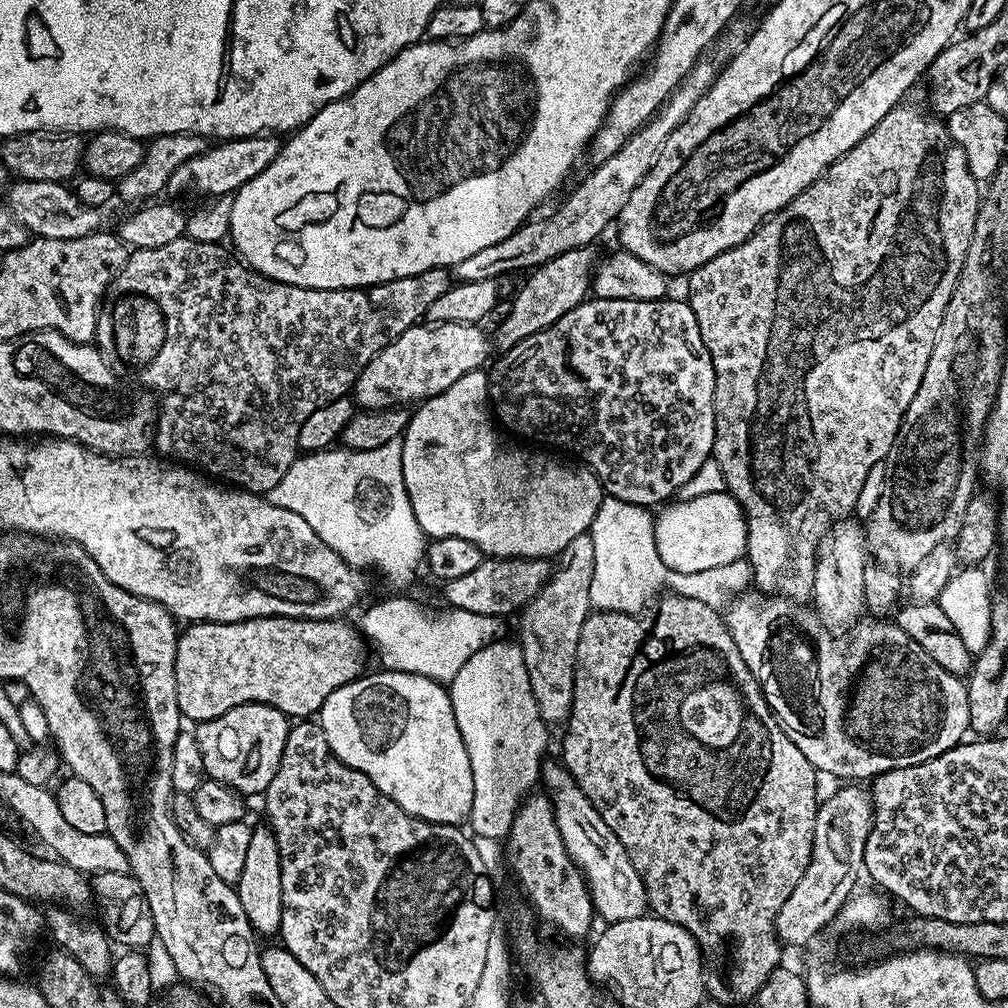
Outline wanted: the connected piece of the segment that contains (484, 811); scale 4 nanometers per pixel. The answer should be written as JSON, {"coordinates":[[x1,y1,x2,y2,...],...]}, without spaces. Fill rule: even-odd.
{"coordinates":[[510,640,483,647,463,664,458,674,449,681,448,689,455,722,470,757,474,779,474,797,468,815,469,831,479,839,503,841,507,839,516,810,523,798,535,783,539,783,544,762,542,756,548,742,548,728,541,718,537,702,534,701,523,648]]}

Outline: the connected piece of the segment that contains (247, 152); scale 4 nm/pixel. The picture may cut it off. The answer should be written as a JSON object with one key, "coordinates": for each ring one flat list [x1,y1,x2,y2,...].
{"coordinates":[[272,134,247,136,217,143,209,147,208,151,198,154,198,158,190,158,190,162,182,162,182,166,174,170,168,188,176,192,182,191,183,188,193,188,194,191,208,196,204,198,235,194,246,182,250,182,250,178,258,178,258,174,262,174,262,170,266,170,266,166,274,162,281,147,281,141]]}

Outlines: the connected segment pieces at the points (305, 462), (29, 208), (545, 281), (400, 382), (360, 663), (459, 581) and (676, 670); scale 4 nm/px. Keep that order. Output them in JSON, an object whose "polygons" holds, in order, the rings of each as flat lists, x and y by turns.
{"polygons":[[[403,439,386,442,386,446,378,446,378,450,358,450,349,452,343,446,331,450,301,455,286,470,286,478,274,486,266,494,266,498,274,506,282,506,286,510,294,510,294,514,302,514,306,518,310,530,330,546,342,559,361,570,377,568,382,575,388,576,394,589,411,582,416,571,422,568,426,537,422,526,418,526,418,518,414,518,414,506,410,506,410,498,406,494,406,482,402,478,402,446]],[[17,179,7,185,8,208,22,222,26,231,33,237,46,238,86,238,91,232,99,232,105,227,101,209,86,206,78,202,75,191,64,182,34,182,33,180]],[[595,247,575,248,566,254,558,254,550,262,531,269,527,273,528,281,517,290,516,296,511,297,512,309,510,318,506,318,500,324,495,325,494,344,500,350,507,350,518,346,526,338,546,330,558,318,562,318,570,310,574,310,579,304,583,304,589,295,592,286,592,274,597,263]],[[417,322,413,328,406,330,398,338,394,338,394,342,390,342,390,346,383,348,364,367,362,374,358,374,354,385,355,403,365,412,381,412,387,408,412,406,417,402,428,400,431,396,442,394,442,390,446,390,446,386,454,386,454,382,462,378,462,374,470,374,483,369,489,363,490,336,489,333,487,336,482,329,480,324]],[[263,616,262,618,250,618,242,622,218,622,210,624,207,622,192,622,188,628,179,633,176,637,176,657,174,658,174,678,176,679,176,697,180,707,181,717,185,721,203,722,213,720,226,710,234,710,234,706,239,704,269,704,278,710,282,710,284,715,289,718,312,718,319,713,320,707,338,690,338,686,346,686,351,680,356,679,365,671,364,668,364,646,366,640,355,627,353,629,347,624,347,619,337,618,334,620,307,620,297,616]],[[497,556,495,558,486,558,482,563,478,565,474,570,469,570,468,573,462,574,462,578,454,578,453,580,443,581,442,588,444,588,444,600,449,609,455,610,460,614,467,614,469,616,475,616,476,614,482,615,494,615,501,616,503,618,510,617,511,612,513,614,519,613,523,608,525,608,528,604,528,601,533,600,535,596,538,594,538,590,542,590,542,586,546,586,546,582,552,576,554,564,551,559,548,558,530,558,529,560,523,560,520,556]],[[675,594,661,595,655,601,651,610,645,611,640,615,631,612,589,611,586,622,582,622,582,634,578,634,578,654,576,655,576,669,574,670,574,698,572,699,572,709,568,715,568,723,563,732,564,757,562,757,562,763,574,778,574,782,582,790,582,794,586,798,590,798,594,810,598,810,598,814,602,814,602,822,606,822,606,826,610,826,610,830,614,830,614,834,618,834,618,842,622,842,622,846,626,846,626,854,630,854,630,862,634,862,634,870,638,870,638,874,642,878,642,886,648,895,648,907,651,915,661,916,666,922,674,922,678,926,682,926,682,930,689,932,695,938,697,946,700,947,700,954,704,957,705,993,709,997,713,996,720,1004,744,1004,747,1000,748,1003,755,1001,758,990,762,990,766,978,776,968,781,967,782,964,782,960,780,960,782,945,776,939,776,915,778,910,782,910,786,898,790,898,794,886,798,886,798,882,806,874,806,866,812,857,816,809,818,807,818,799,816,800,816,779,818,779,818,773,816,767,806,758,806,754,802,754,802,750,798,750,798,746,794,746,794,742,790,742,790,738,784,732,784,727,777,722,776,715,772,712,772,707,768,705,764,697,764,689,760,687,759,682,754,678,750,666,746,666,738,646,734,646,734,638,730,634,728,625,724,622,723,615,717,609,706,606,706,602,698,602,698,598,677,596]]]}

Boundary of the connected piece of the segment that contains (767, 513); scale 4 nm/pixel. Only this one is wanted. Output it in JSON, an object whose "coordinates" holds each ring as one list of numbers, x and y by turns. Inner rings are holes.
{"coordinates":[[901,102,896,105,862,142,858,142,842,158,838,158,831,164,820,177,802,194,798,194,782,210,778,210,774,215,768,217,764,223,760,224,738,246,710,258,701,268,695,268,687,277,688,293,686,299,688,305,694,310,694,318,698,322,698,334,702,334,702,342,706,342,706,350,712,359,716,381,714,382,714,410,716,411,716,433,714,434,714,446,712,447,712,456,718,462,718,466,724,475,724,487,731,496,738,501,740,507,744,510,744,518,748,521,748,550,746,559,752,565,752,578,755,587,761,593,770,596,785,596,788,600,804,602,812,595,814,586,814,576,816,574,816,553,820,550,820,545,832,525,837,520,843,520,851,517,856,508,856,503,860,500,860,495,864,492,864,487,868,484,868,475,876,468,879,460,887,461,892,454,892,448,896,445,898,430,902,426,902,418,906,410,910,410,910,402,914,394,918,394,918,386,922,386,922,374,926,374,926,362,930,362,930,350,934,350,934,338,938,338,938,330,942,326,942,318,946,314,946,306,950,302,950,294,954,294,954,286,958,282,958,274,962,270,962,262,966,258,966,250,970,250,970,238,974,234,974,226,978,218,978,210,982,199,981,185,970,174,970,166,966,162,966,154,962,146,958,146,952,141,952,135,948,132,948,125,939,115,923,112,916,104]]}

